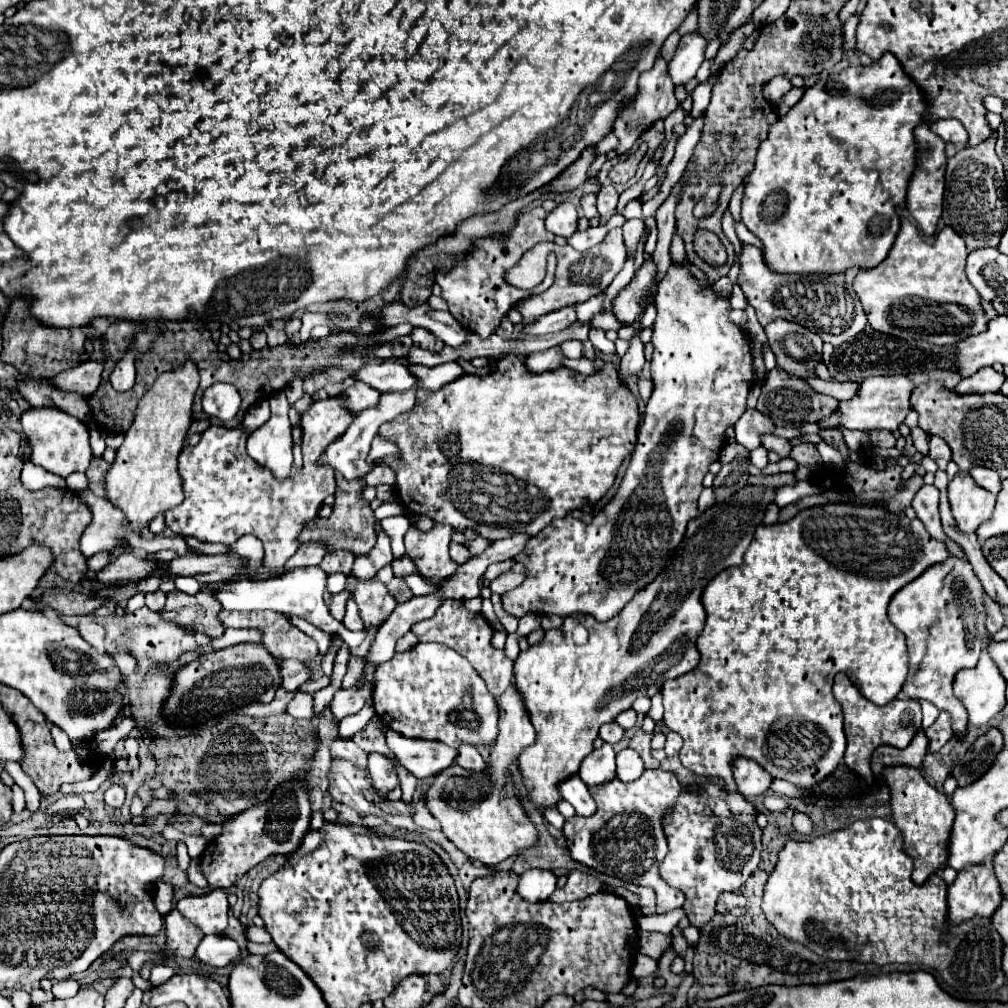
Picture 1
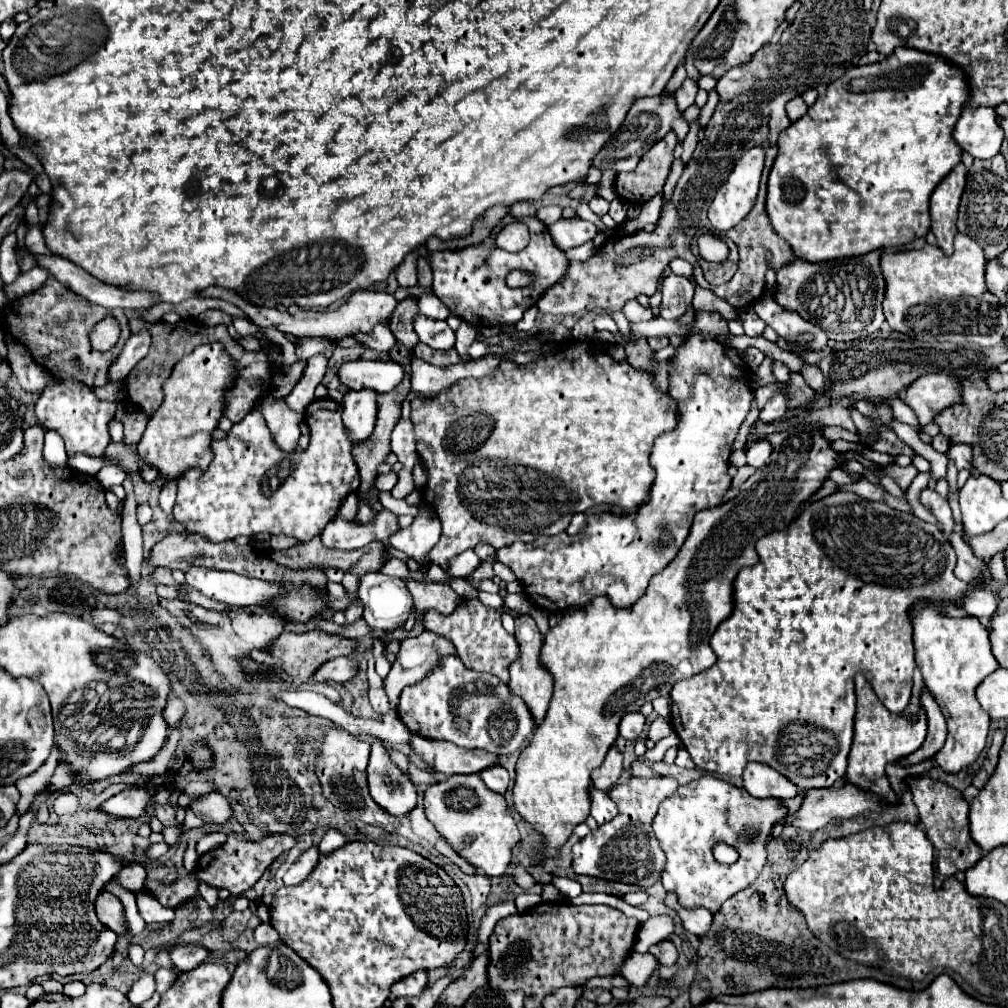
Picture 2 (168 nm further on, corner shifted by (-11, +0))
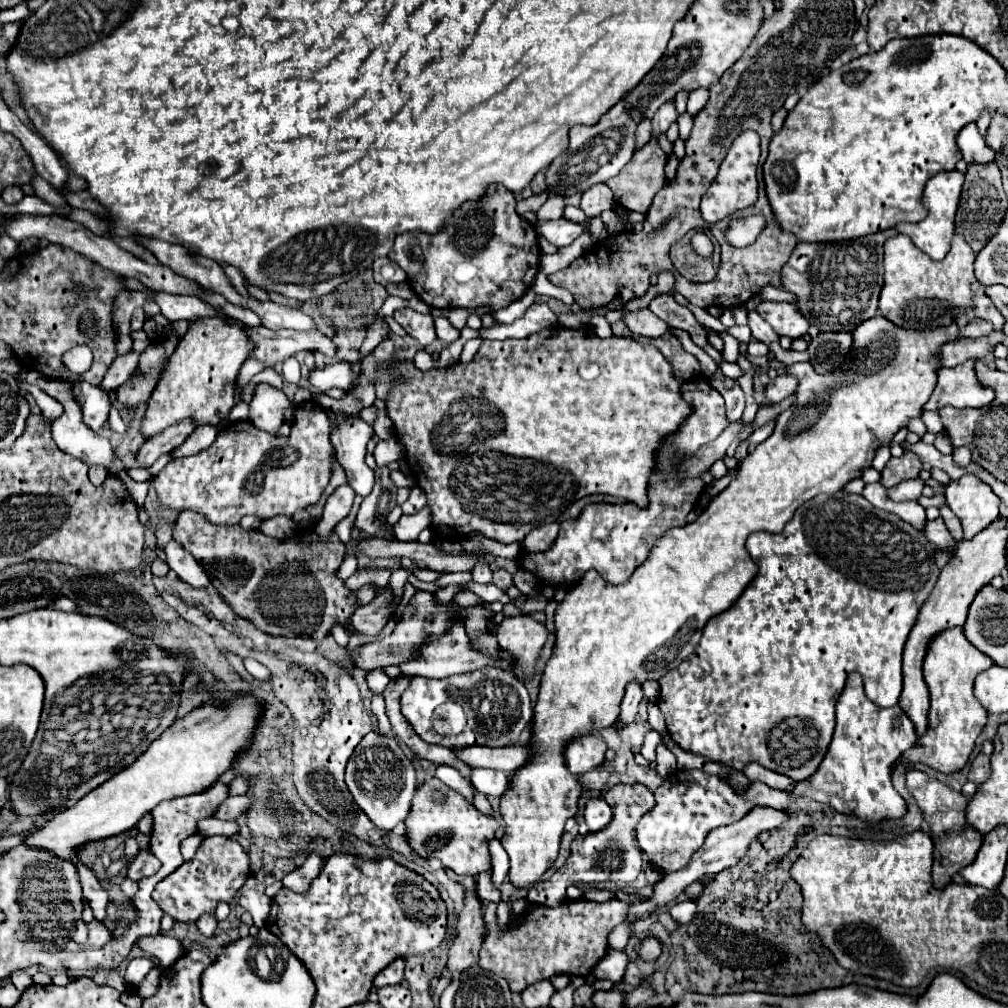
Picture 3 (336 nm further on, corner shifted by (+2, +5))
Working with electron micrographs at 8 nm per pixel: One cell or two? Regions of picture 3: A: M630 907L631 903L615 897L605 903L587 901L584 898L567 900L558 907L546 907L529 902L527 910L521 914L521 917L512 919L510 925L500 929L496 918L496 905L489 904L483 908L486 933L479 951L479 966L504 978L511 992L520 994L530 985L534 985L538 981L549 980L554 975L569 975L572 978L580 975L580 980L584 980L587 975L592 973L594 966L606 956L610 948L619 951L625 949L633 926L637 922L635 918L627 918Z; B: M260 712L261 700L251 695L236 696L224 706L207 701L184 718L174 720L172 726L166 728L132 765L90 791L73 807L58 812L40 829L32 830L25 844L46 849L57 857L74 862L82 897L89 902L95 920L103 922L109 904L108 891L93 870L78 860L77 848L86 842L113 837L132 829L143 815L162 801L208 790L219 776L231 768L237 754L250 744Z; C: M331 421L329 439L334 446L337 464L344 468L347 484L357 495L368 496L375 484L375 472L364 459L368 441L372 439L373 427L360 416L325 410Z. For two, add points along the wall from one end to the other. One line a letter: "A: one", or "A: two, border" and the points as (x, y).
A: two, border (627, 918), (622, 920), (607, 935), (607, 946), (609, 948)
B: one
C: one

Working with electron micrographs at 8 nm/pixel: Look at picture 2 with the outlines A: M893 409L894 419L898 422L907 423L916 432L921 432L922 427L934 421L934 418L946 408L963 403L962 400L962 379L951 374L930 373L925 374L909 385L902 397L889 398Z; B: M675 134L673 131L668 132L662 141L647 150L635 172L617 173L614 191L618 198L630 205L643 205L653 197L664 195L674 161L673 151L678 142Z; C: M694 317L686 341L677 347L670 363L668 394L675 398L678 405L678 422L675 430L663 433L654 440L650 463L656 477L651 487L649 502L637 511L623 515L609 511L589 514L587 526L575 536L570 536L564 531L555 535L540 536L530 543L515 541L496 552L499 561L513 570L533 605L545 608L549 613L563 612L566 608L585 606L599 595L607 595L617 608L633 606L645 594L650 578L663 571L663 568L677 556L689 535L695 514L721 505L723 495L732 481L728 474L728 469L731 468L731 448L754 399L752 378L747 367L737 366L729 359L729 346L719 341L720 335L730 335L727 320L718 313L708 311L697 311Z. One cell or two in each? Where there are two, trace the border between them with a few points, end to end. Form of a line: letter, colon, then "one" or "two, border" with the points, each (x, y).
A: two, border (901, 397), (912, 409), (917, 421), (922, 426)
B: one
C: one

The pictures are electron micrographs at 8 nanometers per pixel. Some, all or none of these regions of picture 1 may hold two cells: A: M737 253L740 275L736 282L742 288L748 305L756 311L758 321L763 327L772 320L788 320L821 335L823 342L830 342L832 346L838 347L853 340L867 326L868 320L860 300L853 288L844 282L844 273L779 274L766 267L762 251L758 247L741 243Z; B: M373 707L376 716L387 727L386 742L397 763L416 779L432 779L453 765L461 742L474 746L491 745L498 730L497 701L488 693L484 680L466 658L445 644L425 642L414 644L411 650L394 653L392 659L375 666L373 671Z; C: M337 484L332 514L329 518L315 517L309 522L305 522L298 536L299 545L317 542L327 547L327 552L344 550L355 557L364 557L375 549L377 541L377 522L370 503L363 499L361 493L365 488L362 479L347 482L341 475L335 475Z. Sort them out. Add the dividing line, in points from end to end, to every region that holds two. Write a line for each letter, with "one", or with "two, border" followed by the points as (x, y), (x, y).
A: one
B: two, border (387, 729), (391, 728), (409, 737), (439, 740), (456, 748)
C: one

